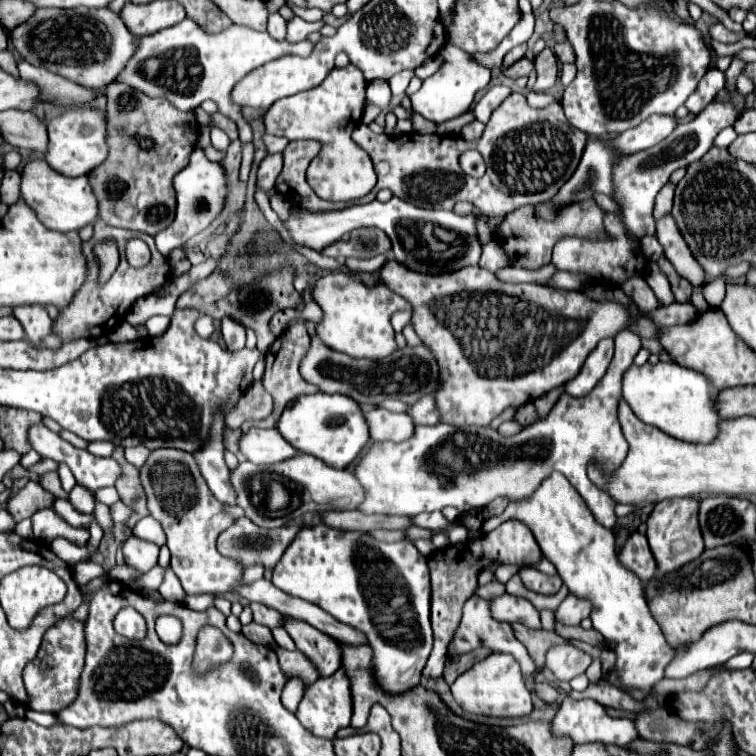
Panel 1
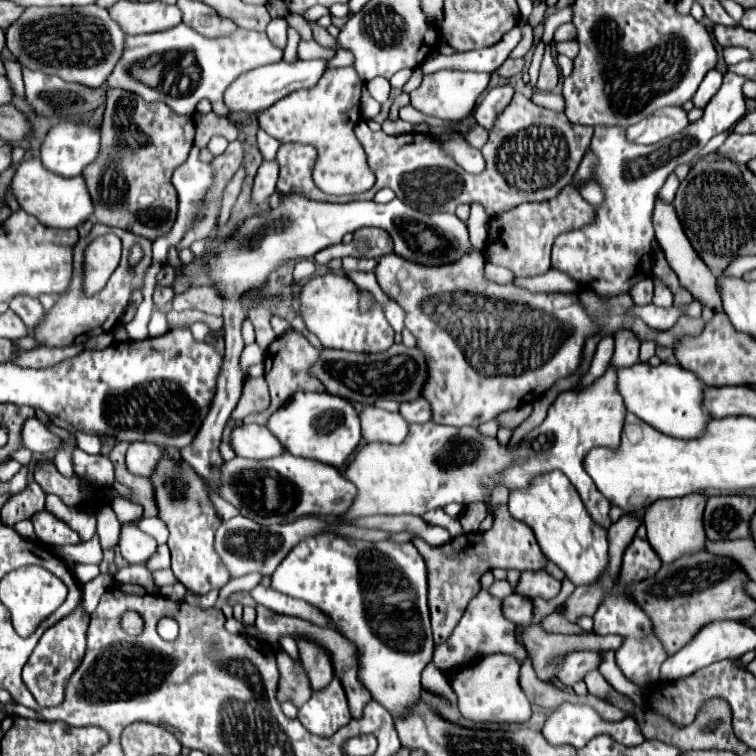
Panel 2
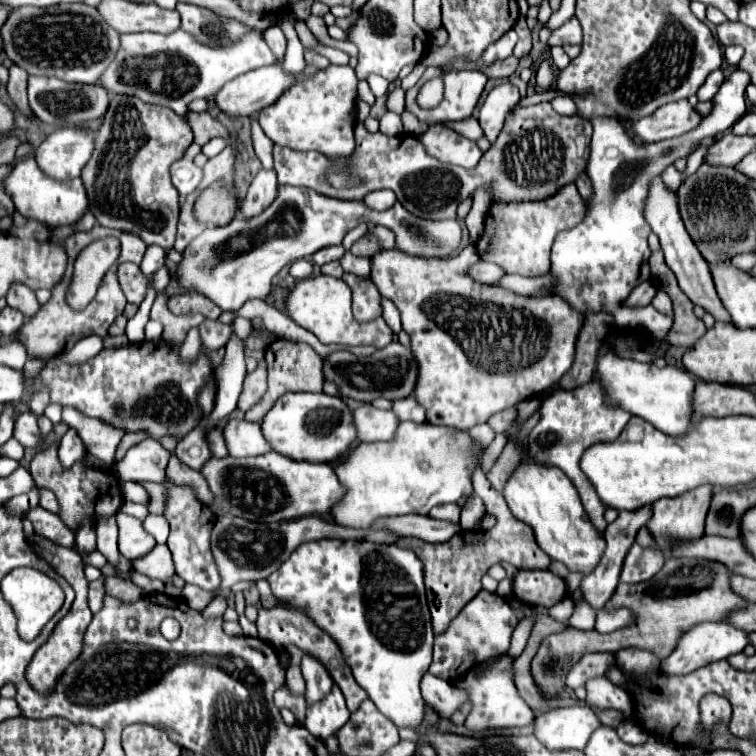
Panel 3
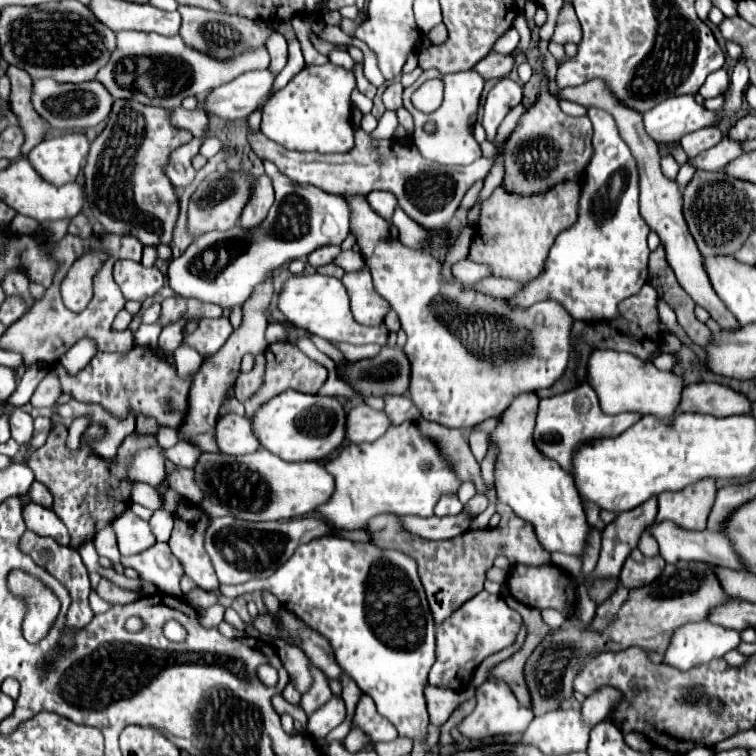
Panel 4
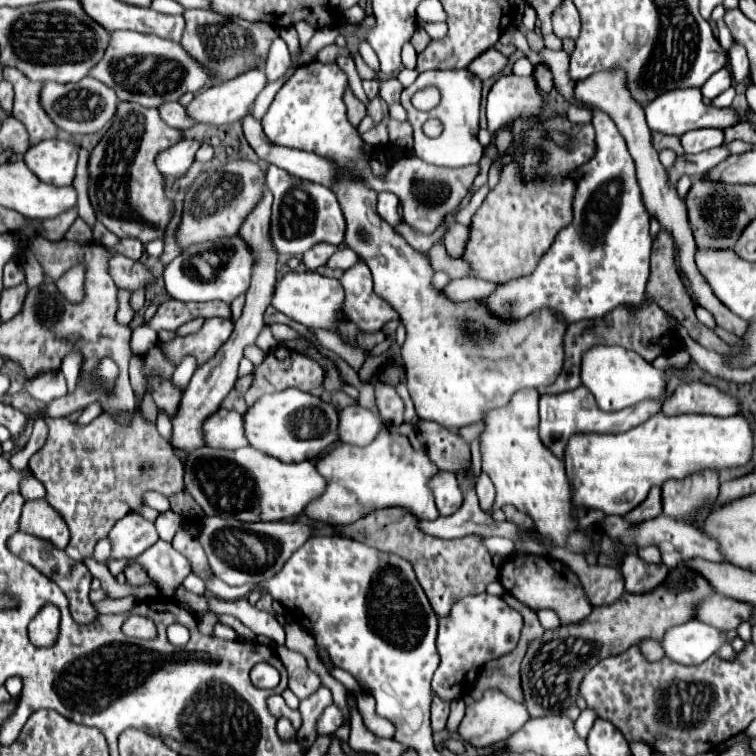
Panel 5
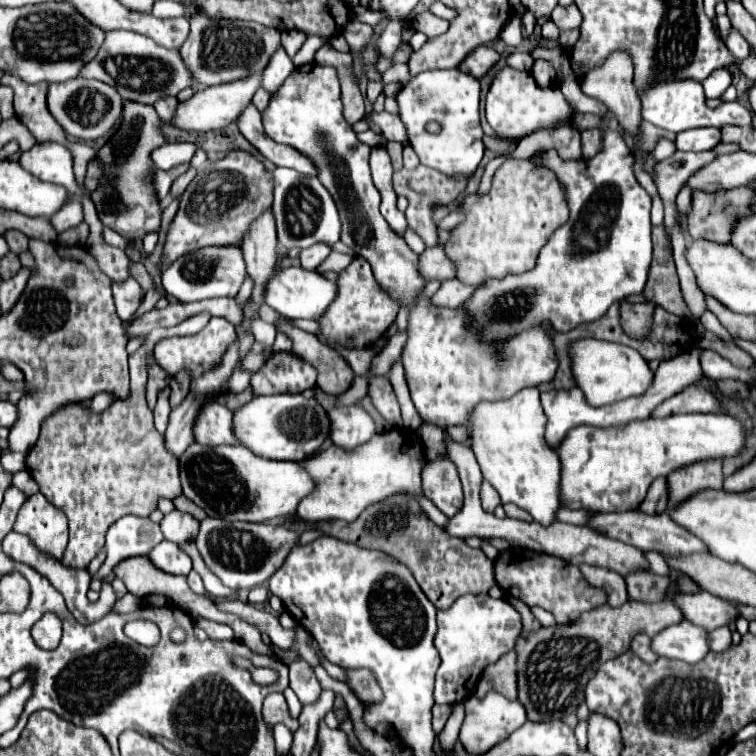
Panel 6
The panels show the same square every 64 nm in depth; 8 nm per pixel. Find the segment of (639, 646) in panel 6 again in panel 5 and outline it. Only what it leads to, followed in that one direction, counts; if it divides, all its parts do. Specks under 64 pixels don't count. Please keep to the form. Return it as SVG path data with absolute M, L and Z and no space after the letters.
M644 640L644 644L640 644L640 650L644 652L644 658L648 662L658 662L664 658L664 650L654 640Z

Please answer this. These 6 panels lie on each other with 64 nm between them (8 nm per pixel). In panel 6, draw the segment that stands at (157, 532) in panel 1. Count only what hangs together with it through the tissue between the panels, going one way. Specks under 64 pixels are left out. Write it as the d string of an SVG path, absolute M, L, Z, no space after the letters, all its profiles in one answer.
M172 510L170 514L166 514L160 522L162 534L166 540L170 542L184 542L184 540L194 540L196 532L198 532L198 520L192 518L190 514Z

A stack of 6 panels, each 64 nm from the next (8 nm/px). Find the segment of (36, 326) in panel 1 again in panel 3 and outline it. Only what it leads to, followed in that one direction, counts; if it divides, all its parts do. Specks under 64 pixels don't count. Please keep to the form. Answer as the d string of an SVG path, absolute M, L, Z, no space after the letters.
M14 284L12 292L8 292L8 296L6 296L6 302L10 308L20 310L26 320L36 316L36 312L40 310L40 304L38 304L34 292L30 288L24 288L24 284Z

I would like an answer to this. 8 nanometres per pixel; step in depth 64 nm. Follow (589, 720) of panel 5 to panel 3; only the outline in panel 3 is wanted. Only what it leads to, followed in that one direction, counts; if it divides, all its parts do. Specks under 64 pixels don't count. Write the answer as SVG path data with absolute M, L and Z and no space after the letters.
M604 676L590 678L586 682L586 690L588 690L588 696L586 696L588 704L598 708L614 708L614 710L620 710L624 718L634 718L636 712L634 712L632 696L622 688L614 686L612 682L608 682Z

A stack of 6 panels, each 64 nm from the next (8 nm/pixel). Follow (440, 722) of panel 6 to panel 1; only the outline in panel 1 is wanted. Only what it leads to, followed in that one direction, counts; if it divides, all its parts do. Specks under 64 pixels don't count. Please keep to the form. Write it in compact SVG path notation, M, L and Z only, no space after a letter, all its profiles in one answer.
M508 520L500 524L496 530L492 530L486 536L480 536L480 540L466 540L464 544L446 546L444 550L438 550L434 556L428 558L430 564L430 580L432 580L432 630L434 630L434 648L428 658L428 664L424 668L424 676L442 676L448 644L452 642L452 636L458 628L462 606L472 596L474 588L478 586L478 574L484 568L484 564L500 562L500 564L520 564L528 566L534 564L542 556L530 528L522 524L520 520Z

